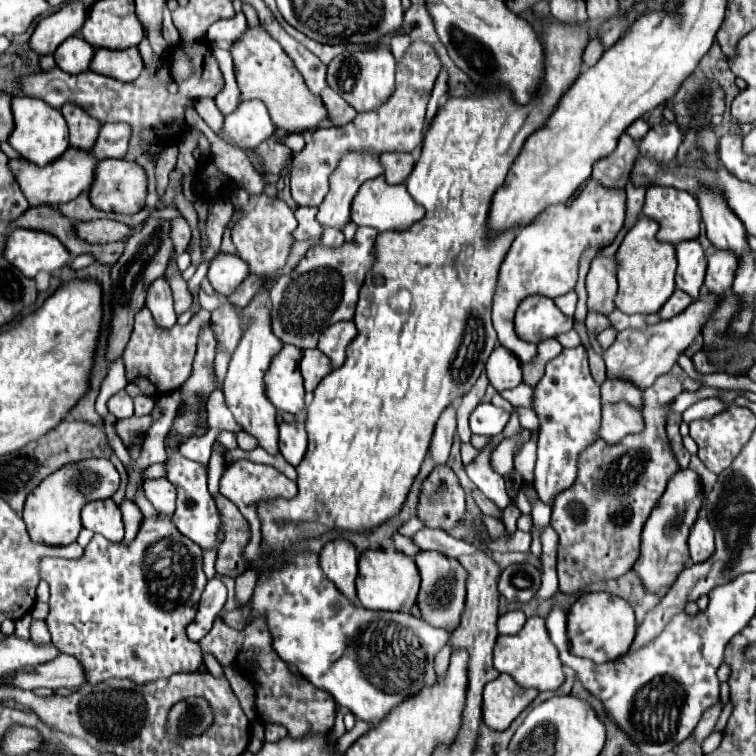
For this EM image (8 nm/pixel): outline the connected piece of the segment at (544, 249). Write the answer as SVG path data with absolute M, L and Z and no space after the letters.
M588 181L584 189L566 205L550 205L532 223L522 227L500 267L498 287L494 295L492 321L502 347L512 351L522 363L536 357L536 345L530 345L516 337L514 311L528 295L558 297L574 289L578 281L578 263L586 249L610 245L622 229L626 215L626 195L620 189L602 187L596 181Z

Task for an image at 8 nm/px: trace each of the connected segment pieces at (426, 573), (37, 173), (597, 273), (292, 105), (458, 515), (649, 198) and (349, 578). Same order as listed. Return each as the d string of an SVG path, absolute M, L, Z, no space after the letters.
M420 551L414 557L422 583L418 591L418 615L430 623L432 627L442 627L446 631L452 631L460 623L460 615L464 611L464 591L466 591L466 571L460 567L456 559L448 559L446 555L440 555L438 551Z
M68 149L64 155L60 155L58 159L54 159L52 163L44 165L44 167L36 167L34 163L28 163L26 159L12 159L8 163L14 179L18 181L24 197L28 199L30 205L50 205L50 207L58 207L62 203L68 203L72 199L76 199L82 191L88 191L94 179L94 167L96 167L96 159L92 157L90 151L76 151L76 149Z
M596 257L592 261L588 277L586 277L588 311L610 315L614 311L616 289L618 289L616 259L614 257Z
M262 27L248 29L244 33L244 37L232 47L232 59L238 69L236 81L242 101L260 99L268 107L276 127L290 133L302 133L316 129L328 117L322 99L308 91L304 79L300 79L300 73L296 71L296 67L292 67L292 59L284 55L280 43L276 43Z
M448 465L434 467L422 481L416 505L416 517L432 529L450 531L464 521L466 495Z
M648 187L642 213L660 225L656 233L658 241L676 245L680 241L698 239L698 203L688 191L676 191L672 187Z
M334 539L320 551L320 565L324 575L352 601L358 603L354 581L358 575L358 551L346 539Z

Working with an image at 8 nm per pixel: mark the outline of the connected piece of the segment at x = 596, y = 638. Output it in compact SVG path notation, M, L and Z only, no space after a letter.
M586 593L576 599L568 609L568 643L570 653L590 659L594 663L606 663L624 655L636 633L636 619L632 607L612 593Z

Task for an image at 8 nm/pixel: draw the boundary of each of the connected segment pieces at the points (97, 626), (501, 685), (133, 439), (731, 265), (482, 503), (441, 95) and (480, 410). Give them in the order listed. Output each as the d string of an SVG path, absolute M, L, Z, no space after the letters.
M146 517L138 535L128 545L112 543L106 537L94 535L80 559L42 559L40 575L50 585L50 611L46 625L52 643L84 665L88 683L100 683L110 677L148 683L166 679L176 671L196 671L202 665L199 643L190 641L186 635L186 627L194 621L200 595L208 581L202 571L202 549L184 537L170 517Z
M500 675L484 687L482 719L490 729L504 731L534 699L536 689L516 687L516 681L508 675Z
M150 415L146 417L128 417L128 419L118 419L116 423L116 433L124 441L126 449L130 449L134 443L142 443L142 435L148 431L148 427L154 423Z
M716 249L708 255L706 287L710 293L726 293L732 287L732 279L738 267L738 257L732 251Z
M474 489L472 491L472 497L474 497L474 501L478 503L478 507L482 509L482 513L484 515L490 515L490 517L496 517L496 519L502 519L502 509L498 509L482 491L478 491L478 489Z
M442 71L442 73L438 75L438 79L436 79L436 85L434 85L434 91L432 91L432 99L430 99L430 103L428 103L428 113L426 113L426 121L428 121L428 123L430 123L432 117L436 115L438 105L446 99L446 95L448 95L448 73Z
M480 403L470 415L470 429L476 435L494 437L494 435L502 433L508 419L510 419L508 411L498 409L492 403Z

